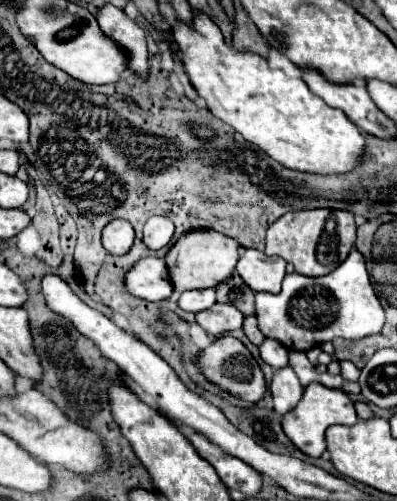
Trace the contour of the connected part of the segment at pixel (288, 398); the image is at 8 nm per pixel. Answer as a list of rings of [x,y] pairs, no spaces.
[[[283,367],[281,371],[275,371],[269,389],[271,389],[273,401],[275,401],[275,411],[279,415],[285,415],[287,411],[291,411],[303,395],[303,385],[299,383],[299,379],[291,367]]]

